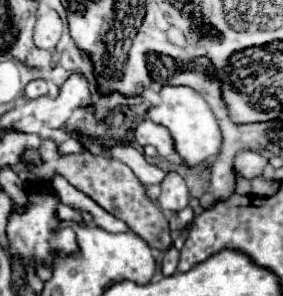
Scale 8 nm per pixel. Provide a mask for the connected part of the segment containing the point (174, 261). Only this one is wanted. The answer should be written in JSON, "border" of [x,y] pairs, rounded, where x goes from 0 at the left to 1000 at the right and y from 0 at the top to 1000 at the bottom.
{"border":[[[604,831],[604,838],[583,851],[583,865],[576,865],[576,926],[583,926],[583,932],[611,926],[611,919],[625,912],[625,892],[633,892],[633,851]]]}

